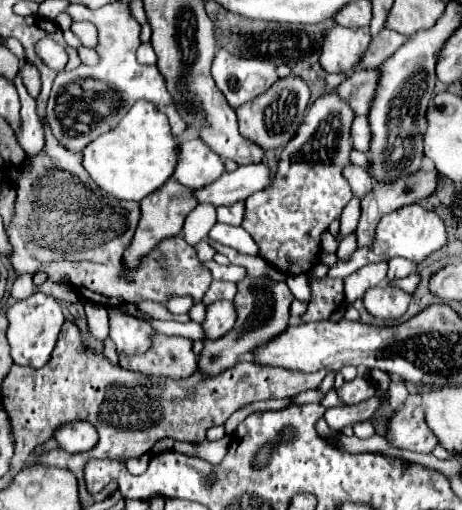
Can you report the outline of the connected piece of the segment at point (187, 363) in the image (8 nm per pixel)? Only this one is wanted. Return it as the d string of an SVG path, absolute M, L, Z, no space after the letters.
M157 333L153 335L153 347L145 355L119 355L119 365L139 373L181 379L197 371L197 357L191 339Z

